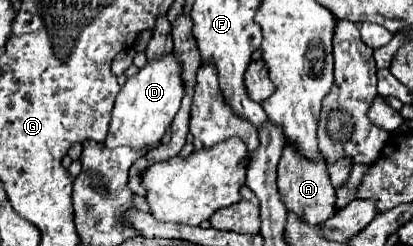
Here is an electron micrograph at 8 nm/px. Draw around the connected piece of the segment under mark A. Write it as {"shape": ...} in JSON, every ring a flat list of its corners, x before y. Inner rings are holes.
{"shape":[[285,146,283,156,279,160,279,178,277,178,281,202,285,204,287,212,295,214,299,220,307,222,309,226,319,226,335,216,335,190,329,182,329,174,325,162,311,162,307,158,299,158,291,146]]}

